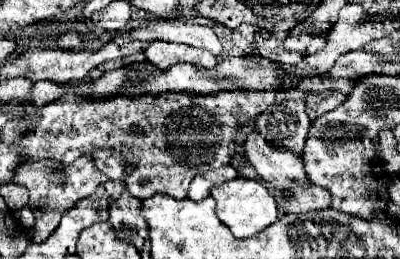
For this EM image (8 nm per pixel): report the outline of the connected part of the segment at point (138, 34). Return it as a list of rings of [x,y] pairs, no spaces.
[[[144,20],[144,26],[134,30],[134,38],[138,40],[166,40],[166,42],[182,42],[194,48],[210,50],[214,56],[222,52],[222,44],[216,38],[210,26],[190,24],[184,20]]]

